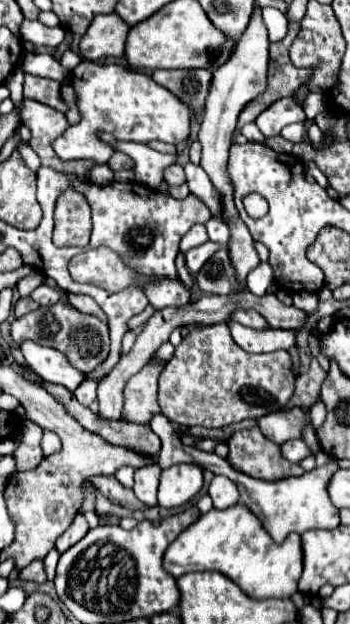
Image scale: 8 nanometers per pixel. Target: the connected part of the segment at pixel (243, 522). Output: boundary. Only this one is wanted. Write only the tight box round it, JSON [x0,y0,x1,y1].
[164,504,302,598]

